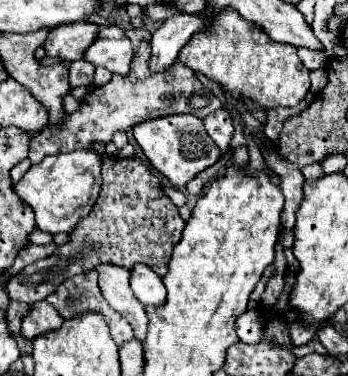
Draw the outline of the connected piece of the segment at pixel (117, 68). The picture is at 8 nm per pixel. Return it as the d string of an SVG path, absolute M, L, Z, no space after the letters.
M117 25L101 27L99 37L85 51L87 61L91 61L97 67L105 67L111 73L123 75L123 77L129 73L133 55L135 55L135 51L133 51L131 41L127 39L125 31L119 29Z

